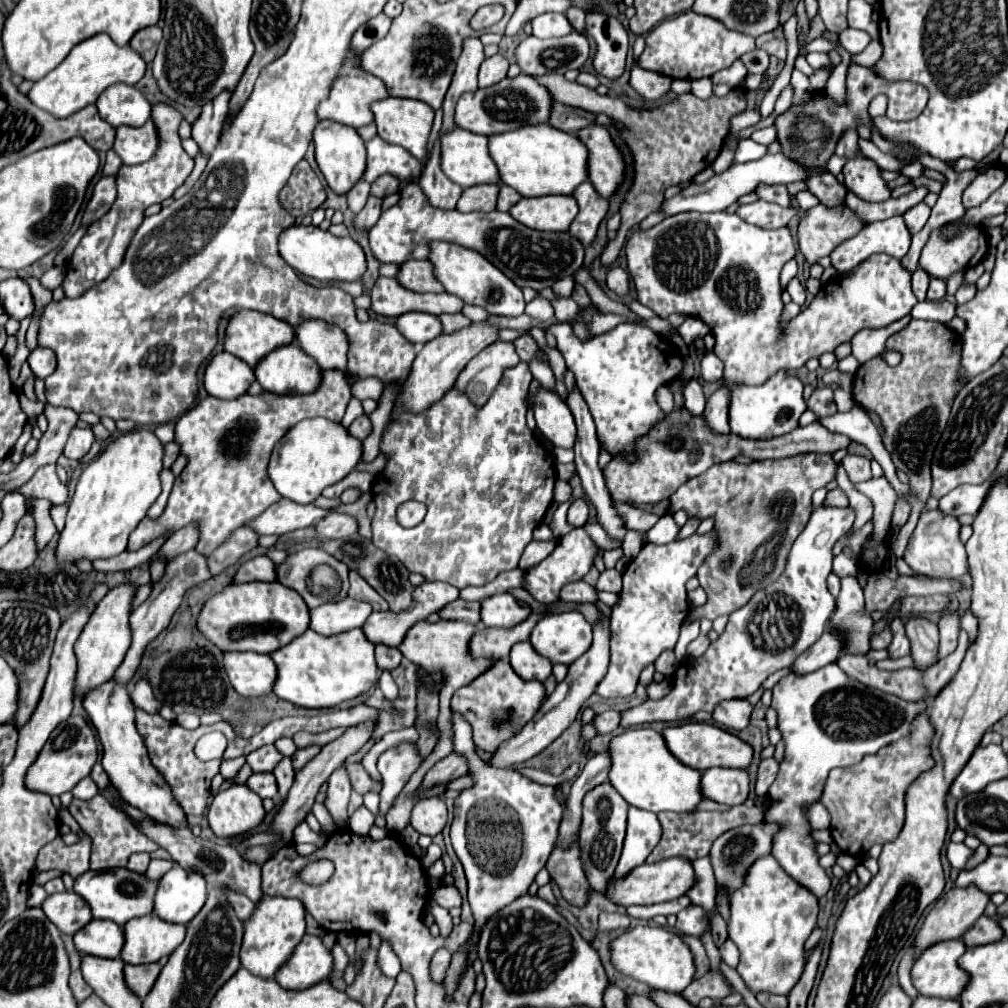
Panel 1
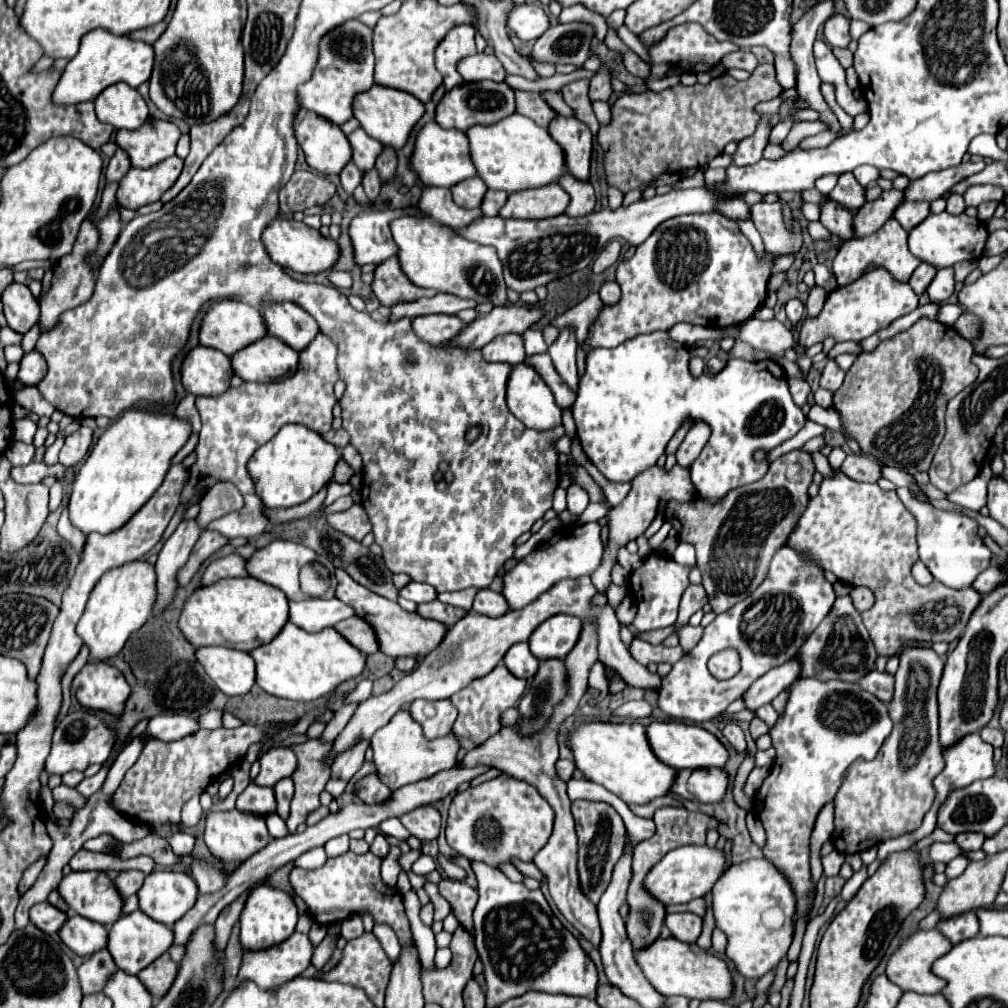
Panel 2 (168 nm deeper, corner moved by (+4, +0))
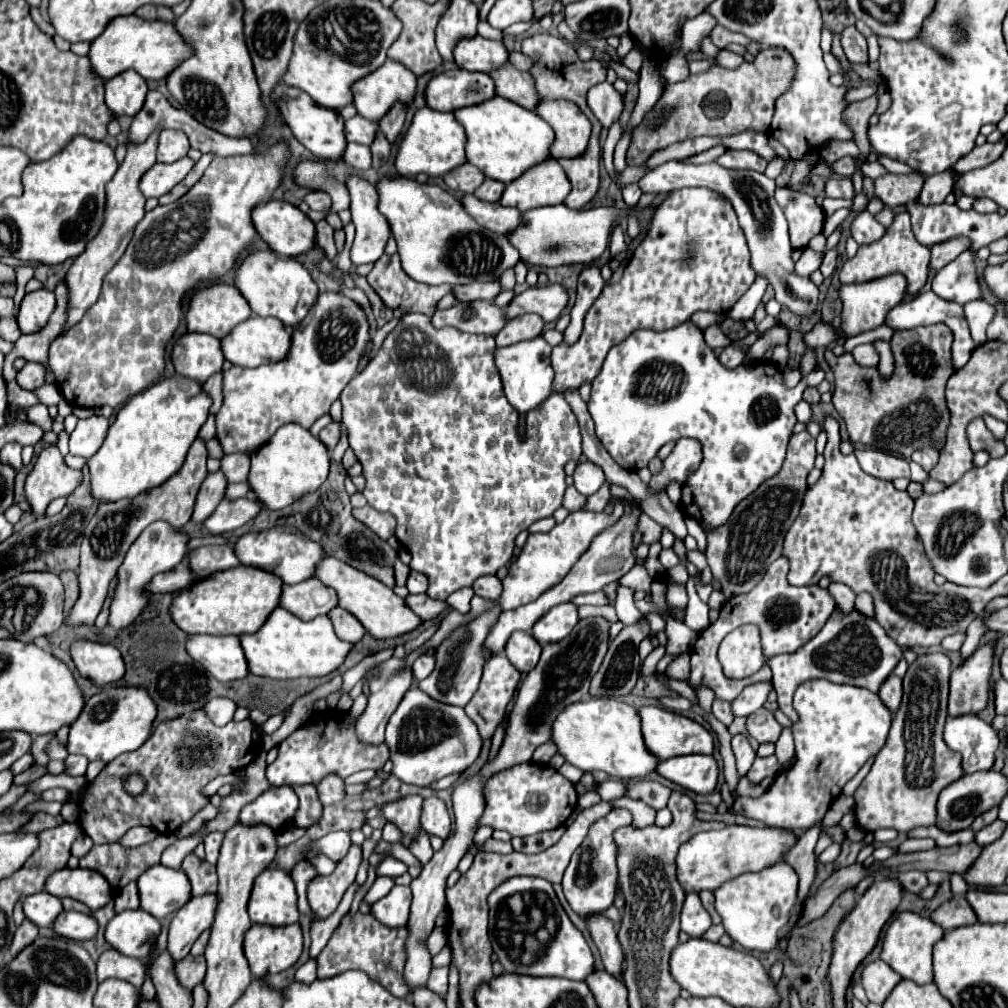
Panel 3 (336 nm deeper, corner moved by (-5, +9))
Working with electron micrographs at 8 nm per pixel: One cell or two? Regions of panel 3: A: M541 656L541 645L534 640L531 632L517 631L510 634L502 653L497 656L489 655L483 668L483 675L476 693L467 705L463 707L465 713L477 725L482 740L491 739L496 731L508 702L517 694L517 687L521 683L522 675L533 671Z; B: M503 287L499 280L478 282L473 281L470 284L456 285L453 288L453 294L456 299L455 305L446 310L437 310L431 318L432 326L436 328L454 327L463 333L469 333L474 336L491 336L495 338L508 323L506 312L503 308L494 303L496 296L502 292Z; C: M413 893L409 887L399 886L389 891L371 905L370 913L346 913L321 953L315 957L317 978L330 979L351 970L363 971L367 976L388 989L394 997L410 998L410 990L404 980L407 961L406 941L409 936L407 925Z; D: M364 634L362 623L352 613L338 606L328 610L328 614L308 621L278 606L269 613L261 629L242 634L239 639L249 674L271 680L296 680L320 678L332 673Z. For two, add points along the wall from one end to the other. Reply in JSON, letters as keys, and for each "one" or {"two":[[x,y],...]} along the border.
{"A":{"two":[[503,652],[506,659],[522,674]]},"B":{"two":[[492,300],[479,299],[457,302]]},"C":{"two":[[371,911],[383,924],[388,926],[396,927],[406,924]]},"D":{"two":[[327,614],[335,633],[343,640],[352,644]]}}

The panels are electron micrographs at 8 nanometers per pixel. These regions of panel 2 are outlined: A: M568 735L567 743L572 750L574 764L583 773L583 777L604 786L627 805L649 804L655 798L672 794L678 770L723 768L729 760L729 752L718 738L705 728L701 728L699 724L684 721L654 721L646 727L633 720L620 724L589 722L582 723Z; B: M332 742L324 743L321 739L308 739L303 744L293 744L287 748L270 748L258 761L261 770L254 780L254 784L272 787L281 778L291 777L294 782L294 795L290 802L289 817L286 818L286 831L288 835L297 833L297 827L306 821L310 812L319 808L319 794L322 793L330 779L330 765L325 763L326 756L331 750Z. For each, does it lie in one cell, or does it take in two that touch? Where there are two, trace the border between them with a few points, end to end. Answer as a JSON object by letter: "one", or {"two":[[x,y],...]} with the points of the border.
{"A":{"two":[[646,727],[646,738],[652,751],[662,761],[677,770]]},"B":{"two":[[289,747],[296,757],[296,763],[291,776]]}}

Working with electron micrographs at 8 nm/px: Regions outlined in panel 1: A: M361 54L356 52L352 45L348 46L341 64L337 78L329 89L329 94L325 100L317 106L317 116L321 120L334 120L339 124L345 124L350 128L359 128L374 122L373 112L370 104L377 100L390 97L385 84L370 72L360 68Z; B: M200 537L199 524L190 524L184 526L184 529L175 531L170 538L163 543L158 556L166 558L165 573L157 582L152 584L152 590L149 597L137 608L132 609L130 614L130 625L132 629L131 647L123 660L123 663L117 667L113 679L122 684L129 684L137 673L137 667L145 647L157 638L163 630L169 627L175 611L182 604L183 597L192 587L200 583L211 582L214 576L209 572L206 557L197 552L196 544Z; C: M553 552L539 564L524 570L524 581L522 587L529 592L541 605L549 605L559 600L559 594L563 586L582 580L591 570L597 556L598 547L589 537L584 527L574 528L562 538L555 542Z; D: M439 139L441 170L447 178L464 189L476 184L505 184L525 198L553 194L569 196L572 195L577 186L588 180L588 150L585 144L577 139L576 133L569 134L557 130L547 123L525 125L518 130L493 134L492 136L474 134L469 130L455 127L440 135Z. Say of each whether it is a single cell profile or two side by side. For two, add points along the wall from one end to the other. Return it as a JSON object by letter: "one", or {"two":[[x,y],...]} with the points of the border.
{"A":"one","B":{"two":[[195,547],[193,546],[166,561]]},"C":"one","D":{"two":[[488,136],[488,155],[498,172],[499,183]]}}

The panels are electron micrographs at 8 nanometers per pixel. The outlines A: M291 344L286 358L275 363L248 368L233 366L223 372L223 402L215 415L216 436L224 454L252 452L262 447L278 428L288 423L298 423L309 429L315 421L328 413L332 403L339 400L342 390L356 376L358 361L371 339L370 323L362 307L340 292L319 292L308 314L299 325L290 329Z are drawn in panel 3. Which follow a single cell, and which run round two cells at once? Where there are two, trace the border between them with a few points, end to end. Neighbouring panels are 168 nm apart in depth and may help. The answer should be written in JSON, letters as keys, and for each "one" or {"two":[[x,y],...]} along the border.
{"A":"one"}

